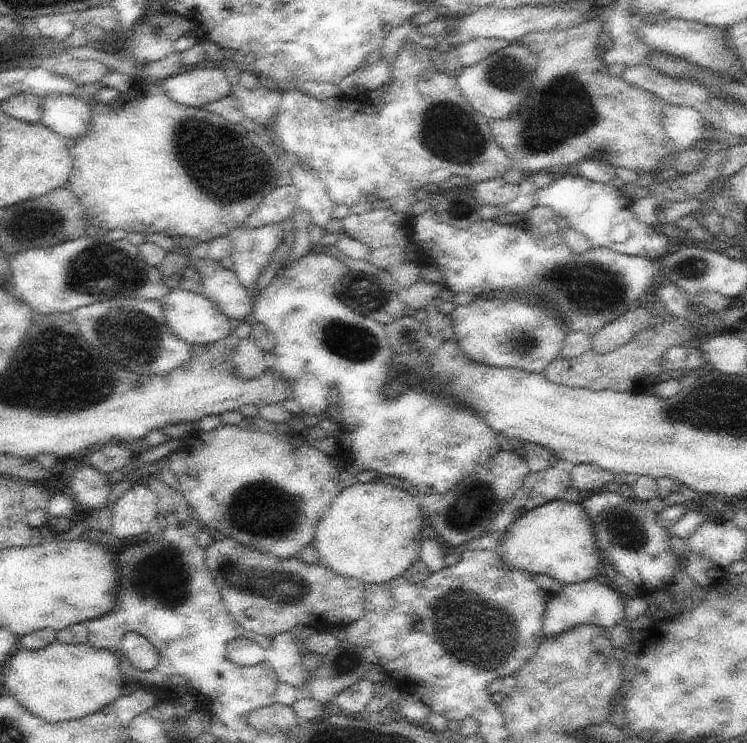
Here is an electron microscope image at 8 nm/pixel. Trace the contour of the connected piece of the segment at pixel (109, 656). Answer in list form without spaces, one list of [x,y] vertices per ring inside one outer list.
[[[56,642],[38,651],[16,650],[3,670],[4,682],[21,706],[50,723],[66,723],[95,714],[113,704],[121,695],[124,685],[121,661],[116,653],[90,645],[70,645]]]

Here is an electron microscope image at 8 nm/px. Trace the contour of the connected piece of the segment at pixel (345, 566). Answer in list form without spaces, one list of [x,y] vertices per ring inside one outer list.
[[[358,481],[357,484],[343,489],[316,532],[314,546],[321,563],[341,576],[360,580],[364,584],[386,583],[403,576],[404,572],[419,560],[423,542],[422,527],[427,523],[418,501],[419,498],[402,488],[381,481]]]

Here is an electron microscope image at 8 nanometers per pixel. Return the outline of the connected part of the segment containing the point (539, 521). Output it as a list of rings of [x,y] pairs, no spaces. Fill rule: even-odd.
[[[557,499],[534,508],[519,517],[506,530],[503,540],[500,542],[502,550],[498,553],[503,561],[509,567],[527,571],[533,576],[537,574],[549,575],[563,584],[580,583],[602,577],[604,560],[597,544],[591,517],[582,503],[574,504],[565,499]]]

